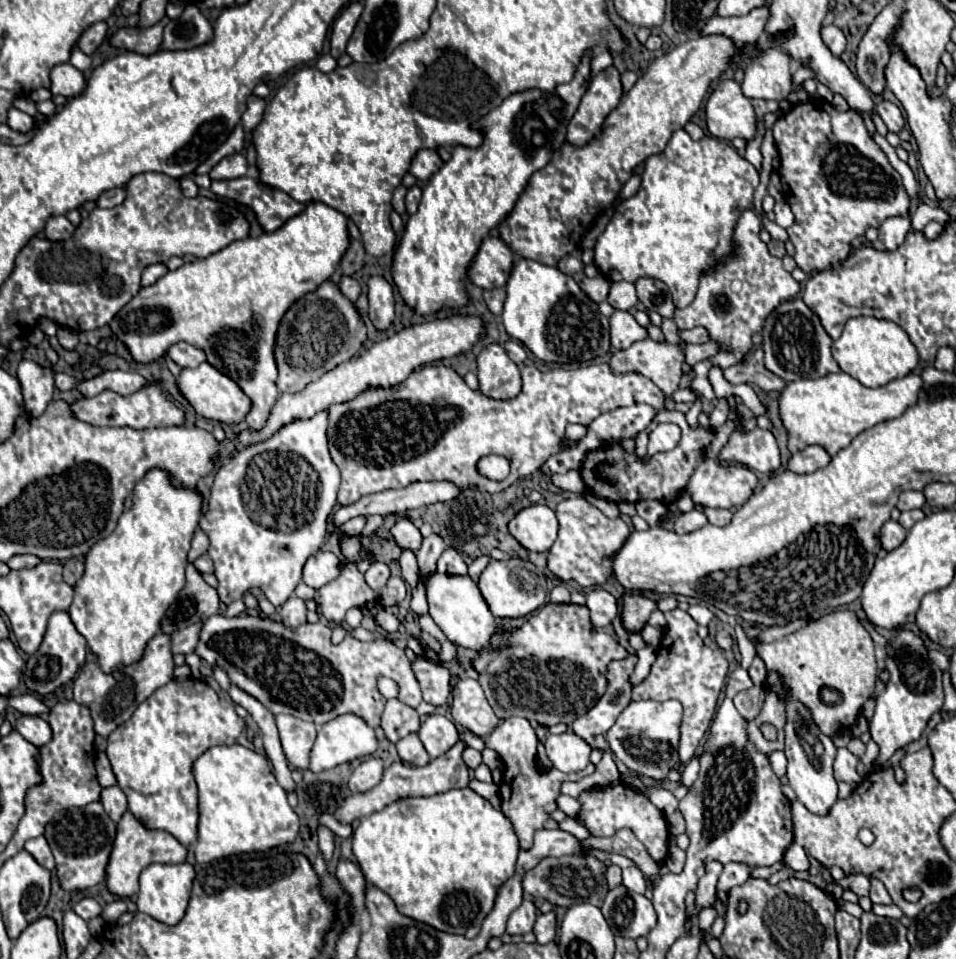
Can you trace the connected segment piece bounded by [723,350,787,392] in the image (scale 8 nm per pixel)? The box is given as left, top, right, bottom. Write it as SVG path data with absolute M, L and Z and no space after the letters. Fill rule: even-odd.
M753 350L743 362L727 368L723 376L731 384L755 384L765 392L783 392L783 388L787 386L785 380L763 366L761 350Z

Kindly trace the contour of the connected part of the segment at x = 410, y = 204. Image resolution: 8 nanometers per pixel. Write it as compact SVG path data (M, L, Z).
M419 186L409 188L407 198L405 198L405 204L407 204L407 212L409 212L409 214L415 214L419 200L421 200L421 188L419 188Z

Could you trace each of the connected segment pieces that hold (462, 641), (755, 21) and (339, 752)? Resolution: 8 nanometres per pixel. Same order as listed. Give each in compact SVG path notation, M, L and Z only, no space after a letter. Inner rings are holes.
M433 572L429 576L423 578L425 584L425 592L427 592L427 602L429 602L429 614L435 620L435 624L443 630L443 634L469 650L483 650L483 646L487 646L491 634L497 628L497 622L493 618L493 614L487 608L485 598L481 596L477 584L469 578L469 576L449 576L449 574L439 574Z
M767 4L753 8L747 16L737 16L737 18L713 16L701 34L727 34L737 46L753 44L763 36L767 18L769 18Z
M343 714L333 718L331 722L323 724L317 728L317 738L315 744L311 748L311 762L309 762L309 770L311 772L321 772L321 770L329 770L335 768L343 762L351 762L355 758L361 756L369 756L377 750L377 738L375 738L375 730L371 726L367 726L359 716L355 714Z

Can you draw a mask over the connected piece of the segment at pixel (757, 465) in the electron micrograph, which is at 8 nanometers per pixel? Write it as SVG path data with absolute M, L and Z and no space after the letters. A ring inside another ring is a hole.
M735 430L729 436L729 442L721 448L719 456L721 462L737 462L757 472L777 472L781 468L777 440L769 430L749 430L739 432Z

